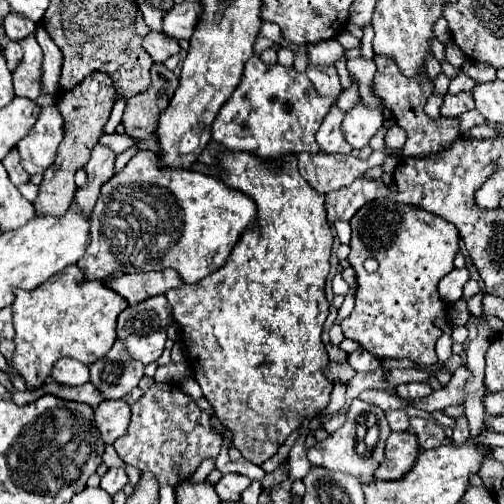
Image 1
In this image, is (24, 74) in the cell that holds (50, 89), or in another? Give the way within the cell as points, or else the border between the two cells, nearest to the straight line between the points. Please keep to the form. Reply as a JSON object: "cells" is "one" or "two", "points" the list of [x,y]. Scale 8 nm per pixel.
{"cells":"two","points":[[35,31],[37,43],[39,43],[39,45],[41,46],[43,52],[43,62],[41,65],[40,94]]}

